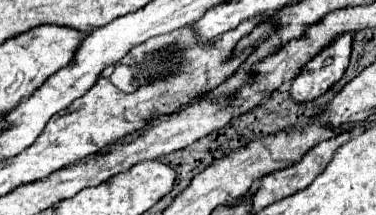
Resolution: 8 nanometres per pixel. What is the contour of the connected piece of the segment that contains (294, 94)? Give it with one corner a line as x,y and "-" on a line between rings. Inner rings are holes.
344,33
340,35
332,45
328,45
324,51
318,53
304,69
302,73
292,81
288,93
296,103
314,101
320,95
324,95
330,87
334,87
350,61
350,45
352,35

